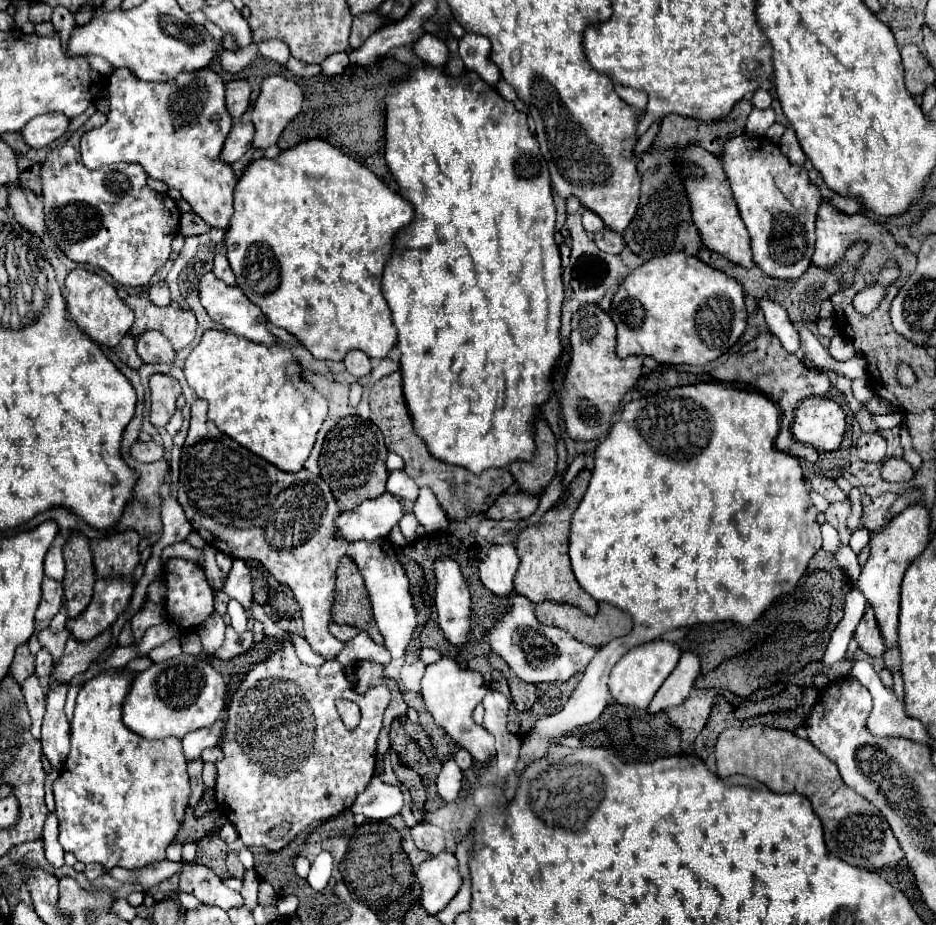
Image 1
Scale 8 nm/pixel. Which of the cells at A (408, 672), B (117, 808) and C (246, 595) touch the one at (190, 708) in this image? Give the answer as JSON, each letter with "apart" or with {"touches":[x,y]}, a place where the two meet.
{"A":"apart","B":{"touches":[136,732]},"C":"apart"}

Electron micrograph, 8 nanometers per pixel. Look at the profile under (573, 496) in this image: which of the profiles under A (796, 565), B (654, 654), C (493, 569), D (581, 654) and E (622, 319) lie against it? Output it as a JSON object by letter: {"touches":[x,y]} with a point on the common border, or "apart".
{"A":{"touches":[568,542]},"B":"apart","C":{"touches":[516,567]},"D":{"touches":[524,596]},"E":"apart"}

